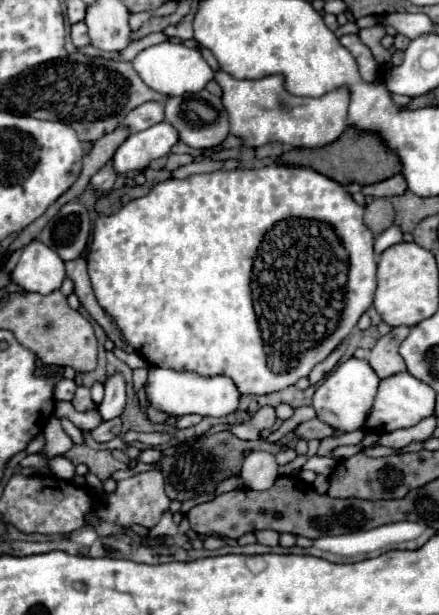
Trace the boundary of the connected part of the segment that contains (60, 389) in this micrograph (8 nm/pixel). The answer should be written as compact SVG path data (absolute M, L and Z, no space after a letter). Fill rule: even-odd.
M62 378L62 380L56 384L54 398L56 398L56 400L72 400L72 398L74 398L74 392L76 392L76 384L74 384L74 380L66 380L66 378Z

